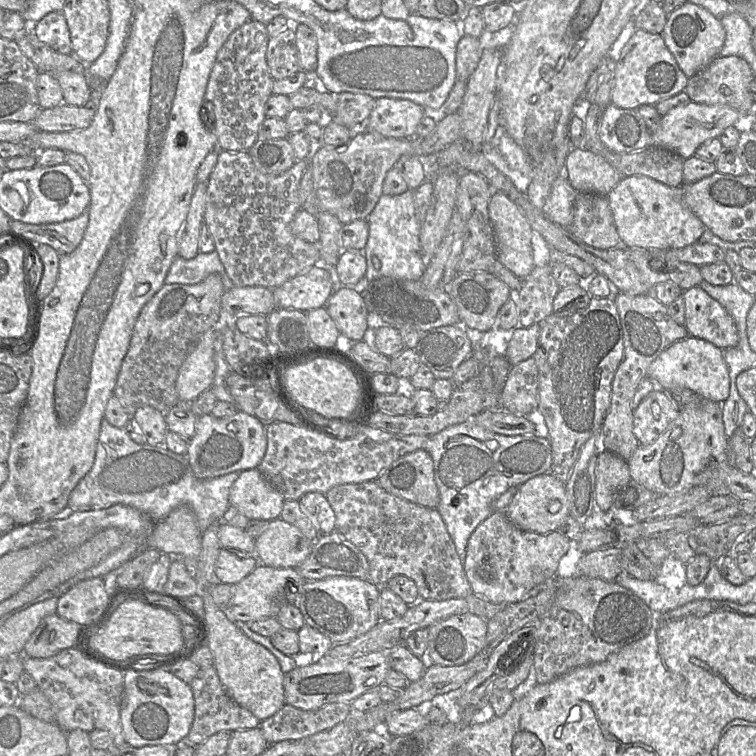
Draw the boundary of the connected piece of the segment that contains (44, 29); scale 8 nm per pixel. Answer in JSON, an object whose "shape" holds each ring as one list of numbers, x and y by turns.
{"shape":[[62,11,47,14,32,29,51,49,61,54,73,54,70,31]]}

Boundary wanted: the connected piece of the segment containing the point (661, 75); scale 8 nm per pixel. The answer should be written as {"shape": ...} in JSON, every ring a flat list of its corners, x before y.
{"shape":[[635,30,616,62,611,103,622,109,638,109,642,105,656,105,662,100,684,92,688,81,689,78,680,69,661,34]]}

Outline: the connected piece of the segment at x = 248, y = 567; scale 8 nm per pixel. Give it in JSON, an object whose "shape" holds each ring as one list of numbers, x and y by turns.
{"shape":[[222,547,215,563,215,578,218,582,234,585,248,576,257,565,255,554]]}

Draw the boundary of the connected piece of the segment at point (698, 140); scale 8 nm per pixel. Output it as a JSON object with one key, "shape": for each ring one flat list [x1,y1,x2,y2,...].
{"shape":[[689,101,662,116,660,127,651,134,651,146,669,150,686,160,693,157,700,146,714,138,719,138,726,128,741,126,743,123,743,115,728,106,705,105]]}

